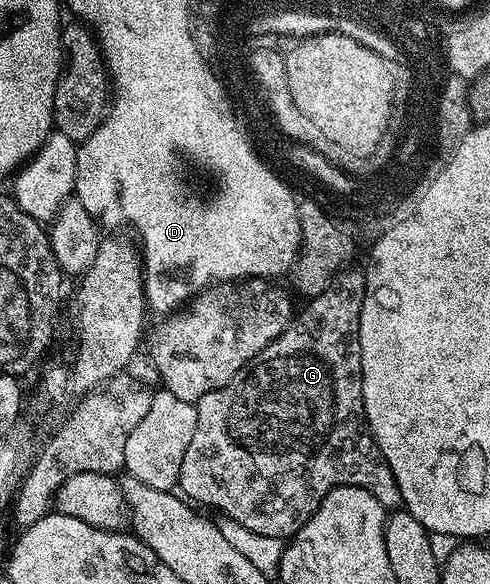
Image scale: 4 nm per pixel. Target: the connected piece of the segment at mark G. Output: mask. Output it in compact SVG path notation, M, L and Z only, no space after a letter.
M355 267L336 272L331 285L319 296L310 297L304 303L307 305L303 313L300 316L298 313L242 374L197 401L197 430L193 430L193 442L189 442L189 450L185 450L177 485L188 501L216 508L216 513L228 516L245 526L245 530L253 530L253 534L265 534L282 541L296 536L325 494L337 486L348 484L369 490L388 510L402 505L397 478L393 478L393 470L389 470L381 450L375 445L363 414L359 319L367 278L362 267Z

